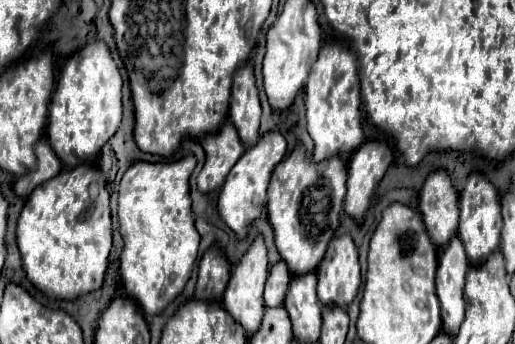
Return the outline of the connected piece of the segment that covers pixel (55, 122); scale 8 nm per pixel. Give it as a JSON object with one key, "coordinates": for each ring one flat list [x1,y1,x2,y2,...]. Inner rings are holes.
{"coordinates":[[102,41,78,49,64,65,50,105,46,137,54,153,68,167,90,161,102,145,116,133,122,119,122,77,112,55]]}

